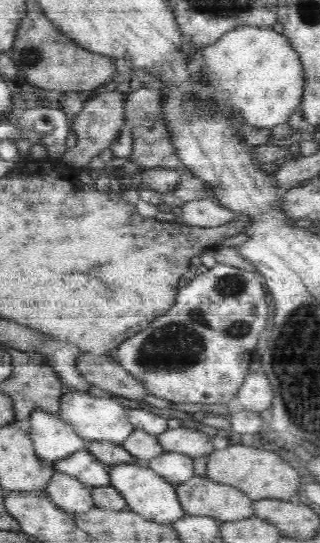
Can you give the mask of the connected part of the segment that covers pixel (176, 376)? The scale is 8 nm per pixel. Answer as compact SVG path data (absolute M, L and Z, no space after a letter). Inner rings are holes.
M216 263L206 273L185 281L168 312L158 315L146 330L134 334L134 338L122 342L122 346L116 350L118 356L112 358L116 358L148 394L159 399L182 404L226 405L237 397L248 374L252 350L256 348L262 330L268 327L268 322L272 322L268 316L270 312L265 301L266 294L264 280L258 273Z

